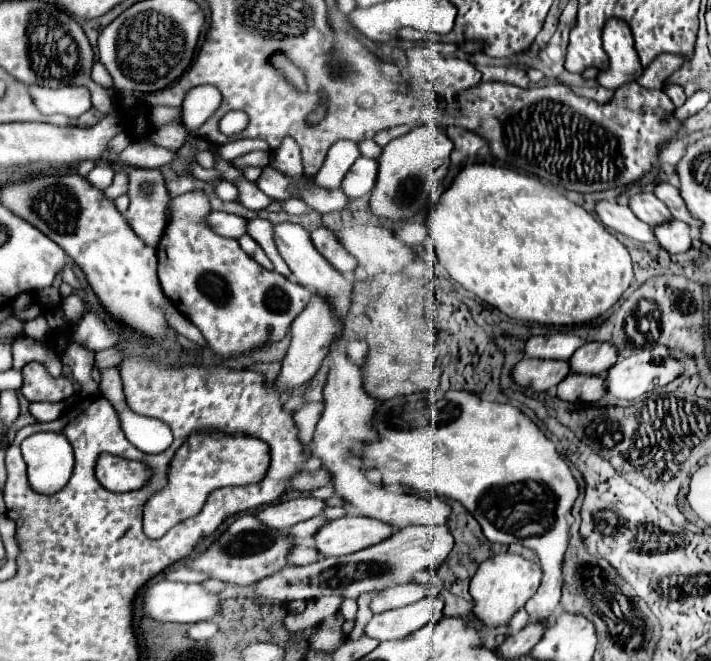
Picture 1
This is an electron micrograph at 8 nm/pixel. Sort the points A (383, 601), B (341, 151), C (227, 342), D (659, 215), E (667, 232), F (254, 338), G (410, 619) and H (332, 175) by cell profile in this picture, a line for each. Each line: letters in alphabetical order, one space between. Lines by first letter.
A
B H
C F
D
E
G

